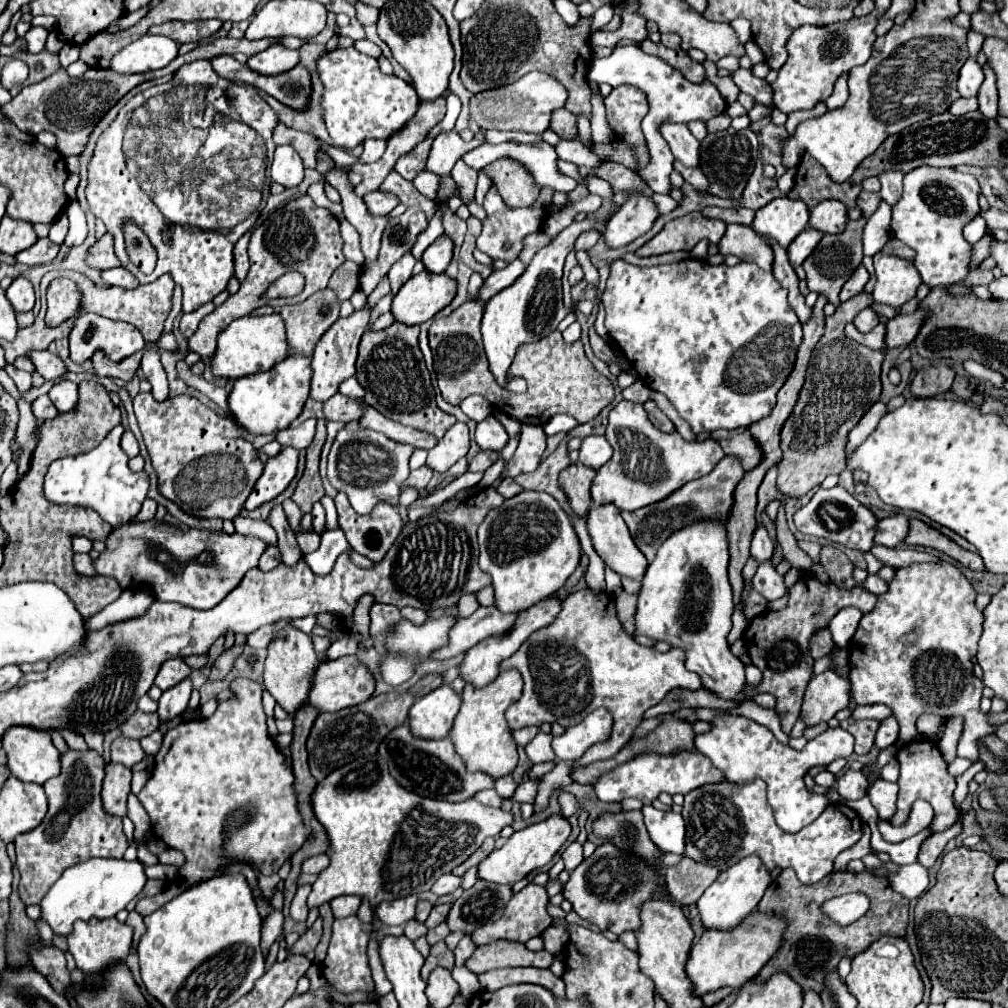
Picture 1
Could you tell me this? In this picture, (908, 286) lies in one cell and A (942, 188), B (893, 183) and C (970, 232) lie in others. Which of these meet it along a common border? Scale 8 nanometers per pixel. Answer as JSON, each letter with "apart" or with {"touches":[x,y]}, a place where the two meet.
{"A":{"touches":[917,270]},"B":"apart","C":"apart"}

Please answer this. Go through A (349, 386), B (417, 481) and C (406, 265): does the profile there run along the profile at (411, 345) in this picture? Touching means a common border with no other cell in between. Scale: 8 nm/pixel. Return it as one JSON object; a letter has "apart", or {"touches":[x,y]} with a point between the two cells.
{"A":{"touches":[362,386]},"B":"apart","C":"apart"}

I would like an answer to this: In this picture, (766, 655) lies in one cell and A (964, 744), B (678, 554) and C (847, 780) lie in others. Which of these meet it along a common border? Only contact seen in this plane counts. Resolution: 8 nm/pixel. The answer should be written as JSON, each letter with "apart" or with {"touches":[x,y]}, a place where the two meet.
{"A":{"touches":[873,608]},"B":{"touches":[762,693]},"C":"apart"}

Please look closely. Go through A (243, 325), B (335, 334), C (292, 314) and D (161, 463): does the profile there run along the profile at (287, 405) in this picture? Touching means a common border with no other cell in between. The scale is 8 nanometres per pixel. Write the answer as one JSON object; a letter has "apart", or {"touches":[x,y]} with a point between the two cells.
{"A":{"touches":[261,372]},"B":{"touches":[311,376]},"C":{"touches":[300,353]},"D":{"touches":[238,424]}}

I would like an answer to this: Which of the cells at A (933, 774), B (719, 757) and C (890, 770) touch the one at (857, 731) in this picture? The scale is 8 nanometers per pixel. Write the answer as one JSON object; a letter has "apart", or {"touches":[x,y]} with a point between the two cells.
{"A":"apart","B":{"touches":[850,734]},"C":"apart"}

